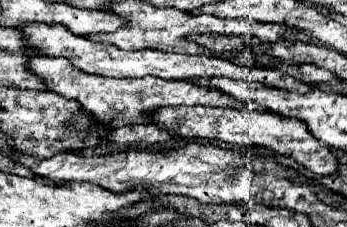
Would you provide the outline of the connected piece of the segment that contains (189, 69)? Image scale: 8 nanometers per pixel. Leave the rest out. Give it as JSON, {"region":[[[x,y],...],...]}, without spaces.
{"region":[[[34,25],[34,27],[22,27],[26,31],[26,39],[34,43],[34,47],[42,47],[48,57],[68,57],[78,69],[94,75],[104,75],[104,77],[146,77],[154,75],[166,81],[184,81],[192,77],[230,77],[230,79],[244,79],[244,81],[258,81],[274,89],[284,89],[284,91],[298,91],[298,93],[308,93],[316,89],[316,85],[304,83],[288,73],[282,73],[280,69],[270,69],[270,67],[246,67],[246,65],[236,65],[226,59],[218,57],[206,57],[206,55],[180,55],[180,53],[168,53],[168,51],[158,51],[158,49],[140,49],[140,51],[124,51],[118,49],[110,43],[96,43],[90,41],[82,35],[74,35],[66,27],[46,27],[46,25]]]}

